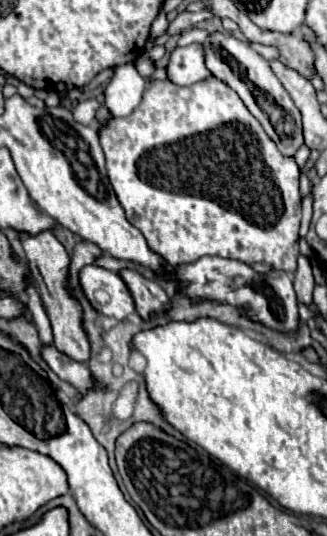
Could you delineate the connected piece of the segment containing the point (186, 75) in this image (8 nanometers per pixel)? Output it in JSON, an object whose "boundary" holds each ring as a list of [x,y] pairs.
{"boundary":[[[190,44],[184,48],[176,48],[170,54],[168,78],[180,86],[190,86],[208,78],[210,72],[204,66],[204,50],[202,44]]]}

